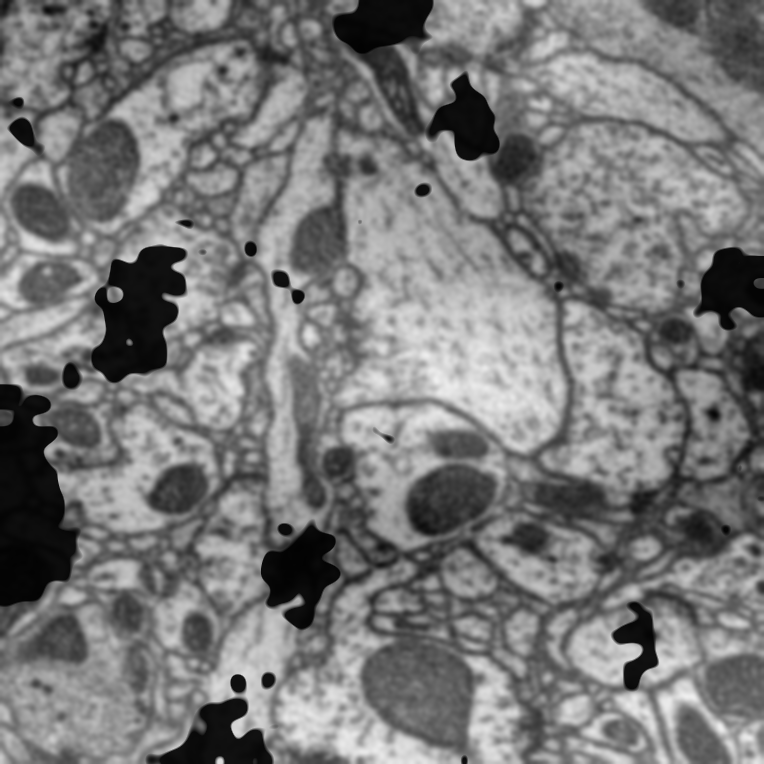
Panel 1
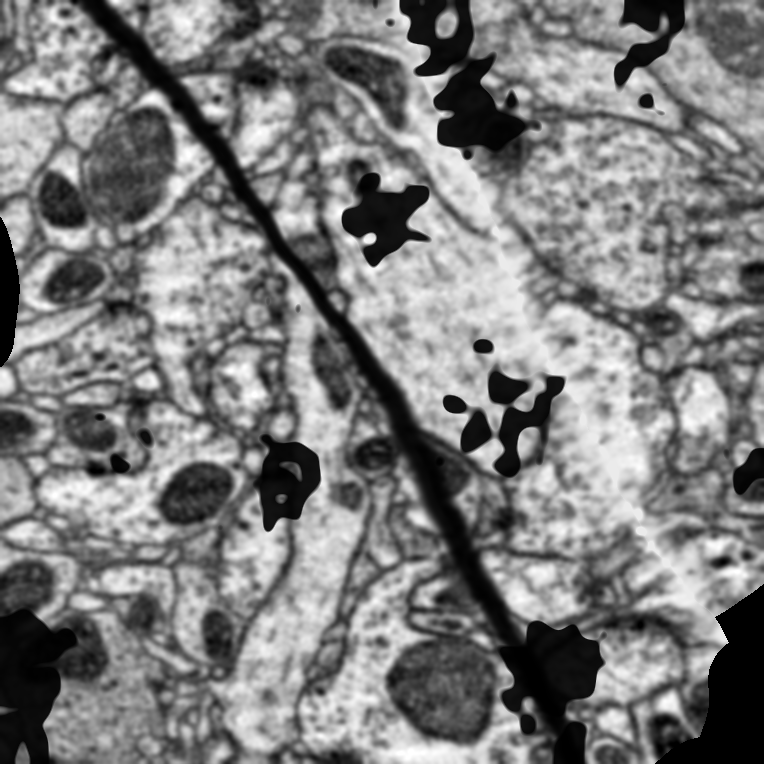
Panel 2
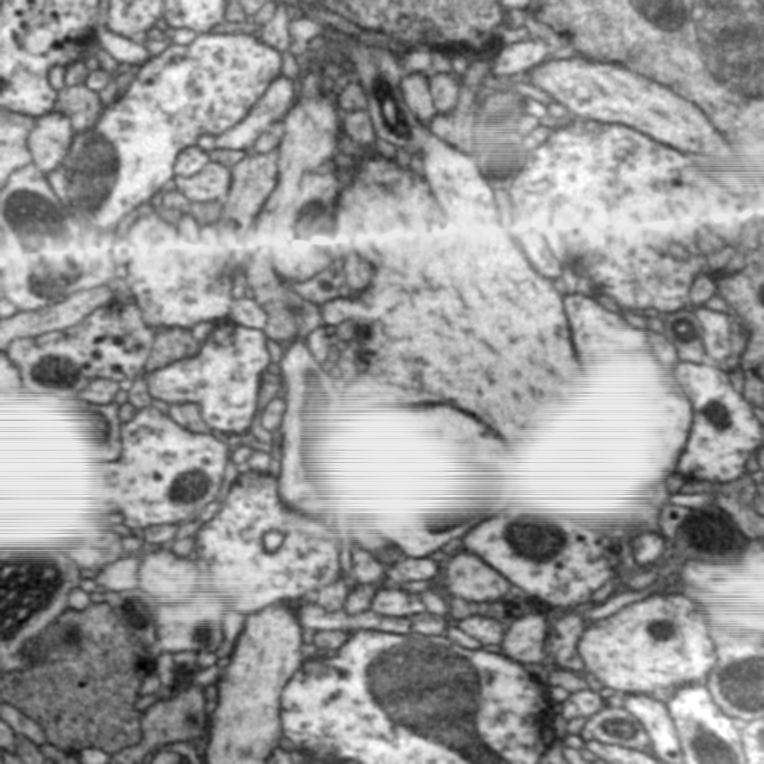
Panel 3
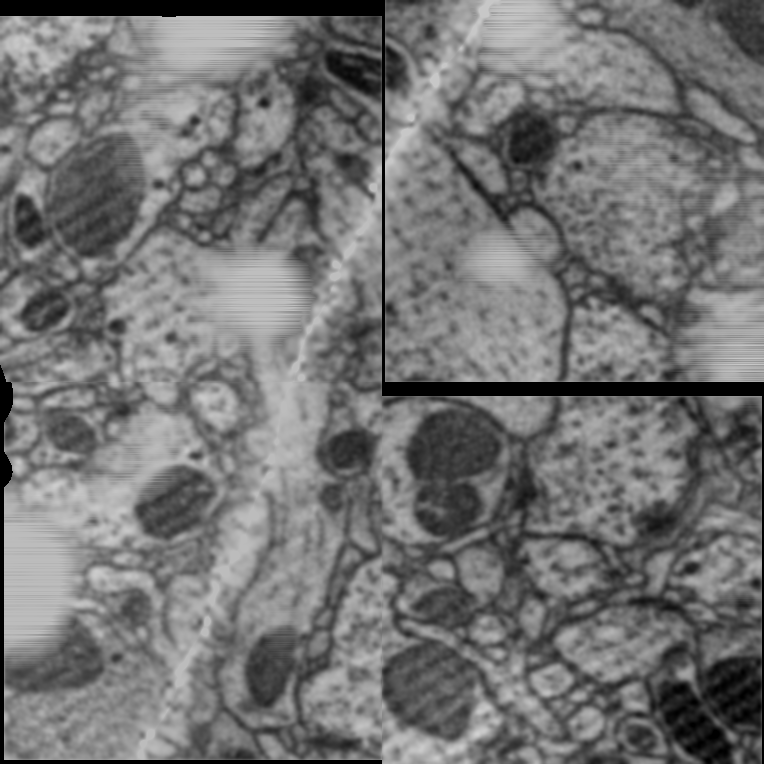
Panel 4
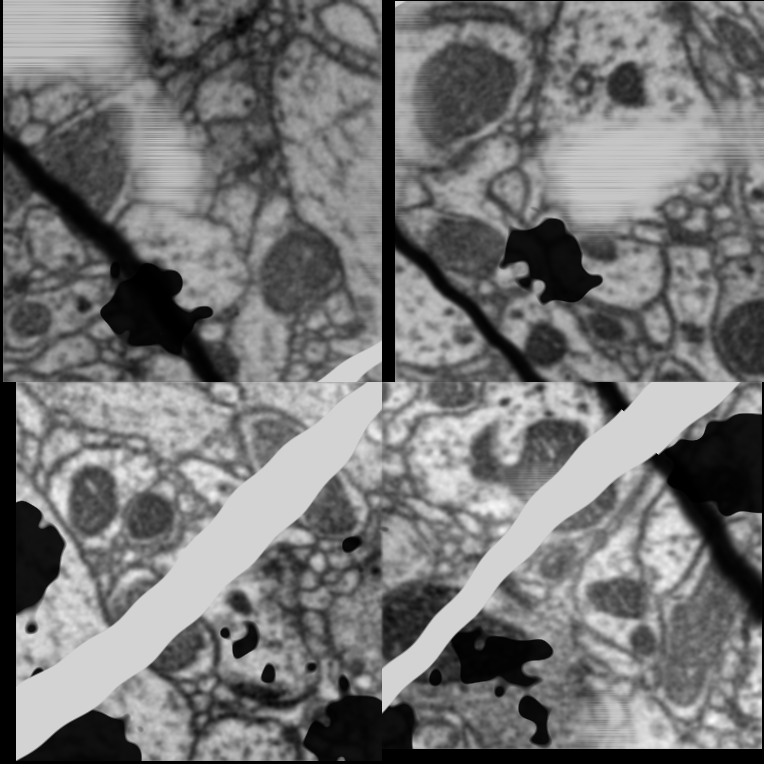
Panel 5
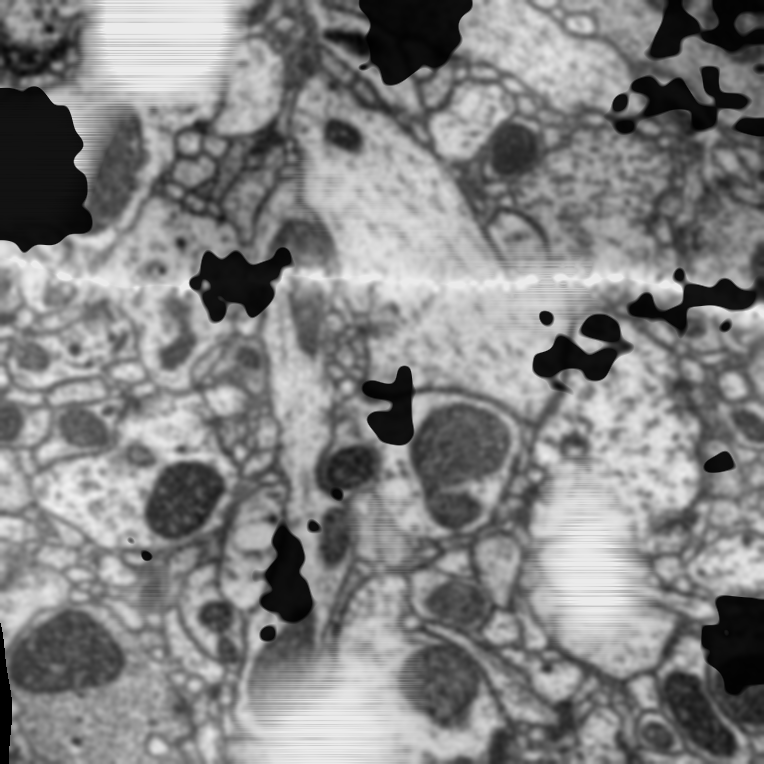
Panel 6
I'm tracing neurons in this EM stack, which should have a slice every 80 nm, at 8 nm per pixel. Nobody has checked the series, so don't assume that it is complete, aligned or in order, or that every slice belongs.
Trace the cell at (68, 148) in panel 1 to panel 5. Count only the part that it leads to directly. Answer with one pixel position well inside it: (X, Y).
(52, 105)

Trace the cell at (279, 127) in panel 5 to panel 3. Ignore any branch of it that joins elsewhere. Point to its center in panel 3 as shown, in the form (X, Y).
(456, 315)

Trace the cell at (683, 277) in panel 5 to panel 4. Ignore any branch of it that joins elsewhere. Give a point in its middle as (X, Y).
(674, 697)

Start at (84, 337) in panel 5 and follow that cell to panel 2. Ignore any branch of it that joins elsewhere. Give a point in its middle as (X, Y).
(105, 395)

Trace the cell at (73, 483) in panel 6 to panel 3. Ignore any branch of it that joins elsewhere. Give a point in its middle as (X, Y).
(164, 474)

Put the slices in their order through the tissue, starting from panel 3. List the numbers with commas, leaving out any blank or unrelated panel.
3, 1, 2, 4, 6, 5

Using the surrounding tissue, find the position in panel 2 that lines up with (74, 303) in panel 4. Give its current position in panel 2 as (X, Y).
(105, 275)

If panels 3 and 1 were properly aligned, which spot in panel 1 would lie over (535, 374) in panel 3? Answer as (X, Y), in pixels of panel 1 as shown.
(524, 375)

